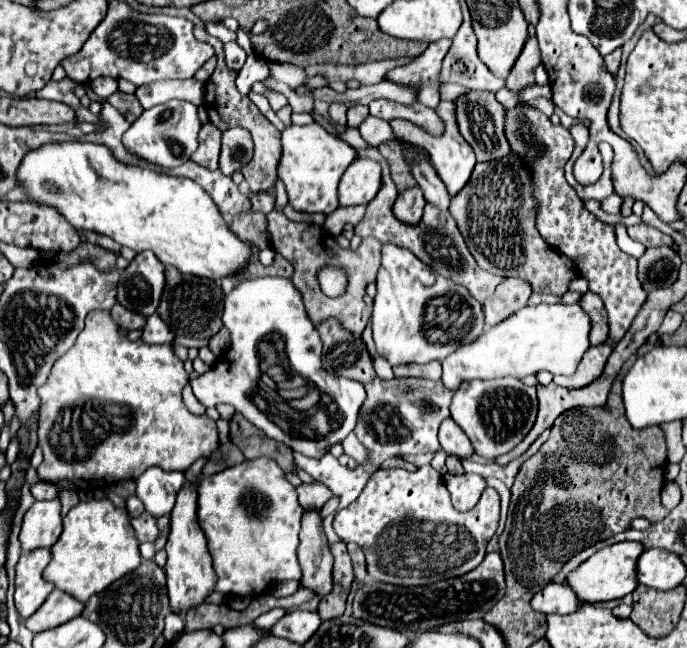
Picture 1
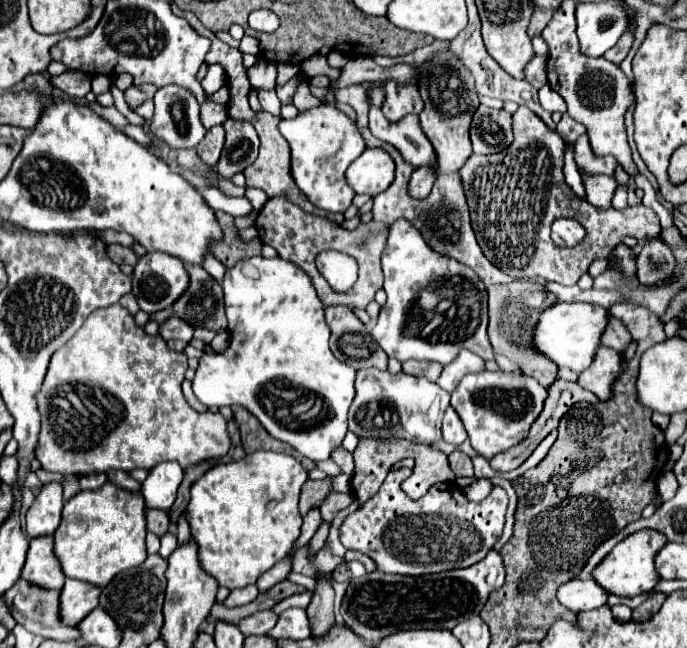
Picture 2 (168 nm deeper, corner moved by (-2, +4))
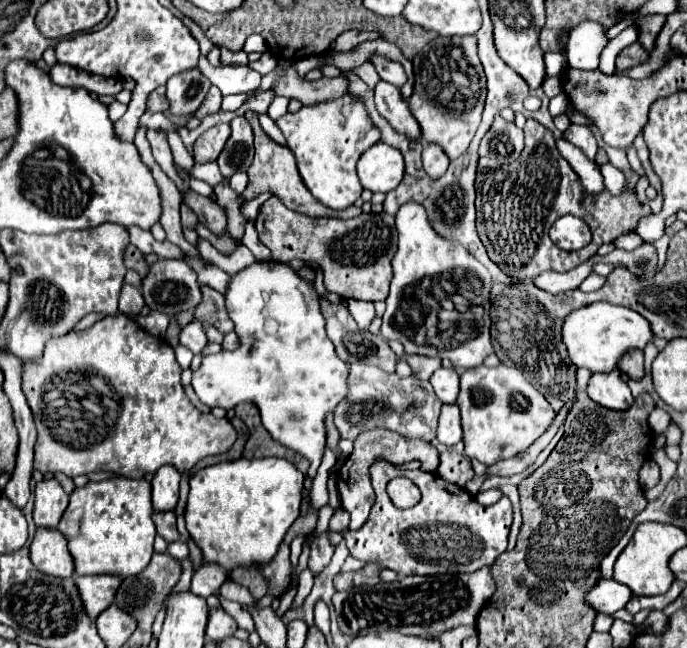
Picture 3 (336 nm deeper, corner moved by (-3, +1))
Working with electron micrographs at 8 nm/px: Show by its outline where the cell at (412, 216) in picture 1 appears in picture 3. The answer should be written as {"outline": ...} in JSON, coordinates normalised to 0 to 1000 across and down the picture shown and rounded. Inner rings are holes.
{"outline":[[[623,221],[617,227],[614,248],[617,248],[617,264],[623,264],[623,270],[629,276],[638,276],[640,270],[646,270],[646,264],[652,261],[652,252],[655,252],[646,230],[640,230],[635,221]]]}

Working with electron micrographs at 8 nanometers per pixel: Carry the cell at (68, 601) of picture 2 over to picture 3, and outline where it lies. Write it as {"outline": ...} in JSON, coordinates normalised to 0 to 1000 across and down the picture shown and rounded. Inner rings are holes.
{"outline":[[[111,887],[111,903],[116,906],[116,921],[122,924],[128,949],[143,952],[160,937],[175,900],[178,890],[172,887]]]}

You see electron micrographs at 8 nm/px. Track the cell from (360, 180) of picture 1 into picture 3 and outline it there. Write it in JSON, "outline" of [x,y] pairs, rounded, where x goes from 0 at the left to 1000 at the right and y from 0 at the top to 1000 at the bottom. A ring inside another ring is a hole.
{"outline":[[[553,218],[524,242],[521,270],[530,292],[565,298],[576,292],[588,273],[588,242],[576,227]]]}

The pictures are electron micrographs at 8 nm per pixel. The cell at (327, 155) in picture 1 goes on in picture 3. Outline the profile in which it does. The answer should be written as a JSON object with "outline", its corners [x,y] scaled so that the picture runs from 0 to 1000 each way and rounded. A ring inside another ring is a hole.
{"outline":[[[501,144],[492,153],[457,162],[440,162],[431,174],[416,174],[402,187],[419,218],[419,230],[431,239],[434,264],[451,298],[483,323],[509,319],[527,298],[518,267],[524,239],[553,218],[553,199],[536,184],[527,153]]]}

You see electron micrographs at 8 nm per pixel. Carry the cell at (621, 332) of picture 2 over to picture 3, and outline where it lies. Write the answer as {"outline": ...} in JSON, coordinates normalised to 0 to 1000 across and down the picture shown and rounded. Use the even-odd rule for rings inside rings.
{"outline":[[[917,542],[902,557],[902,573],[908,573],[917,585],[932,588],[937,582],[937,548],[934,542]]]}

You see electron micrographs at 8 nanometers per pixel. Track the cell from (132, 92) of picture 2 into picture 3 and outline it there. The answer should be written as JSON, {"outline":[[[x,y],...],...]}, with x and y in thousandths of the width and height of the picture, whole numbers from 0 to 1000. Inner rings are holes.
{"outline":[[[230,134],[230,137],[218,147],[218,153],[215,153],[215,168],[218,168],[221,174],[227,174],[227,171],[245,171],[245,168],[247,168],[245,153],[242,153],[242,134]]]}

